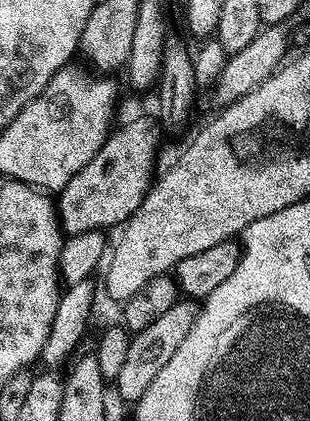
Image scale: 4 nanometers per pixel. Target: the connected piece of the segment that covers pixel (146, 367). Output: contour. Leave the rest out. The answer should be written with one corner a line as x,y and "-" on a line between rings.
177,301
173,305
173,309
161,313
161,317
157,317
157,321
153,321
150,325
145,325
145,329
136,331
131,335
129,354
125,356
121,373
117,373
117,377
113,380
113,387
119,390
120,397
128,405
138,403
142,395
148,394
154,388
151,386
154,385
155,378
166,367
168,370
172,366
177,349
181,345
181,341
185,341
196,314
197,307
194,302

